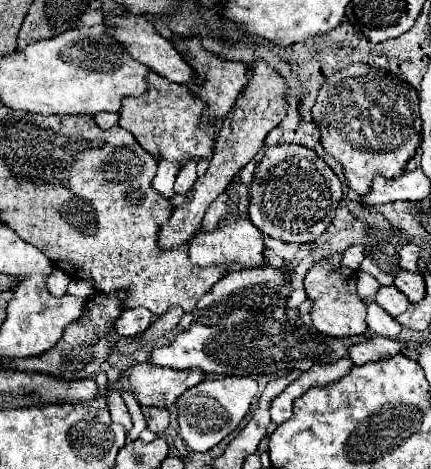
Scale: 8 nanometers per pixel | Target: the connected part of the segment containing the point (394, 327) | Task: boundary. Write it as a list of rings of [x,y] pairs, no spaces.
[[[375,302],[367,304],[367,326],[369,330],[385,338],[397,338],[403,330],[403,326],[393,316],[383,312],[383,308],[379,308]]]

